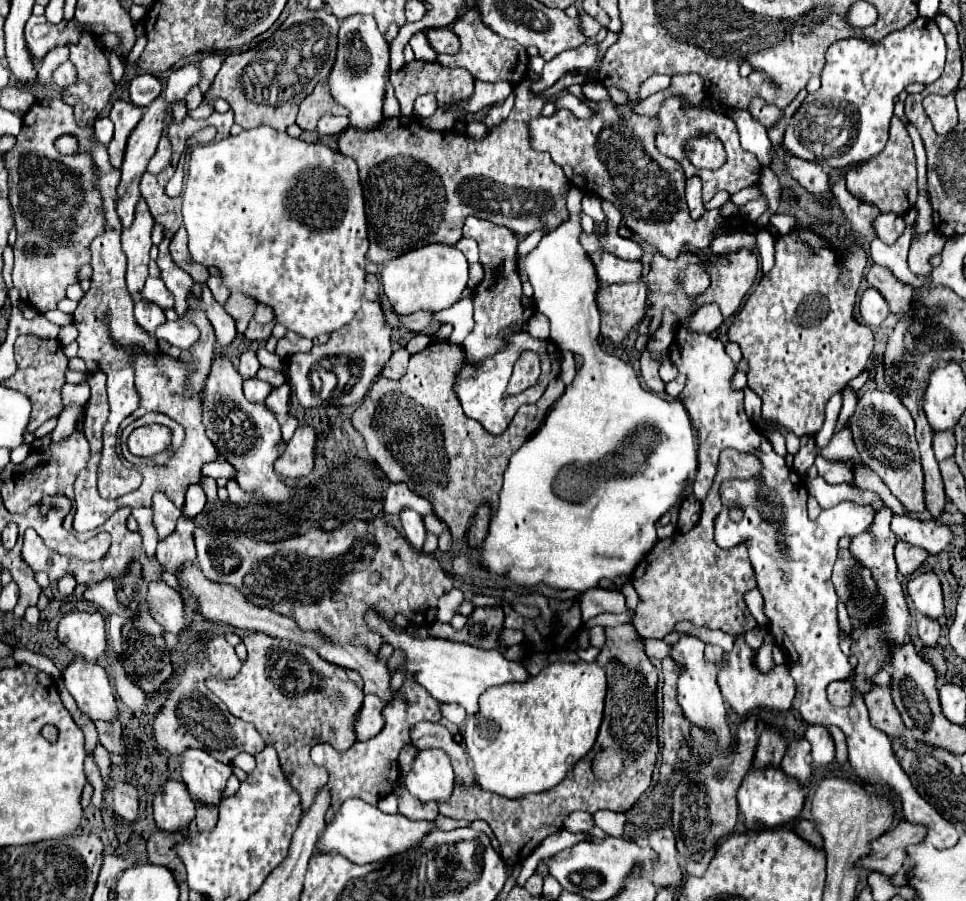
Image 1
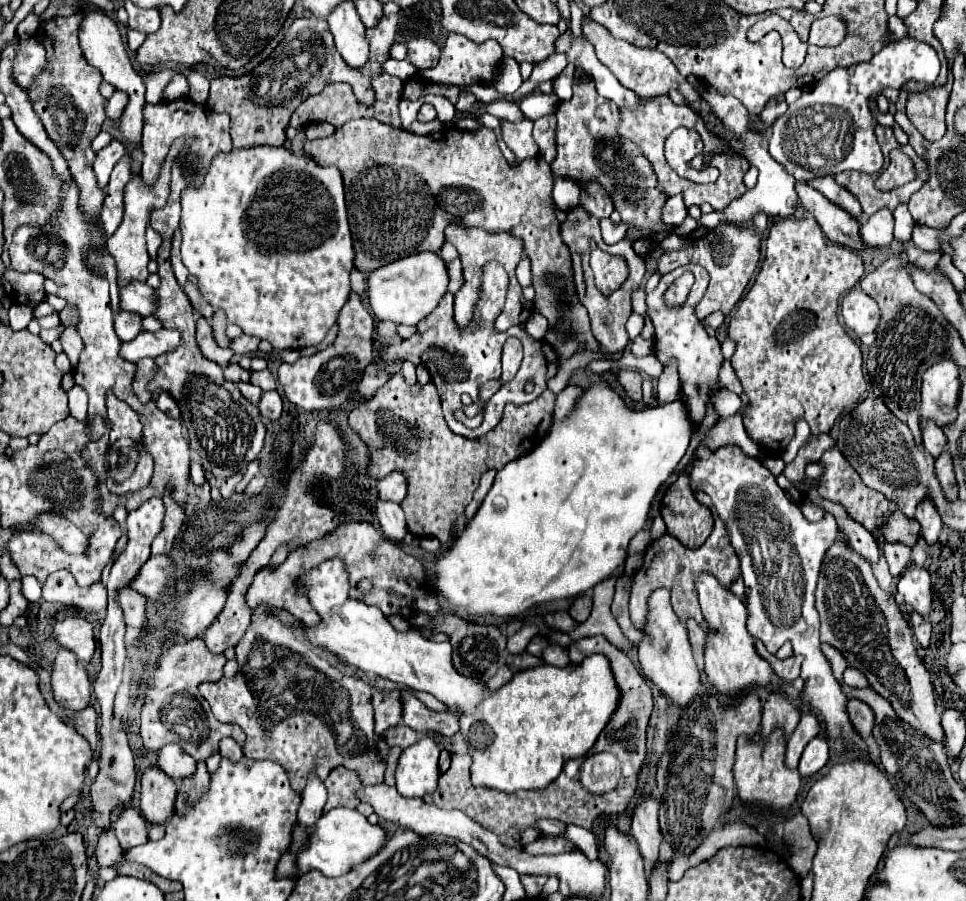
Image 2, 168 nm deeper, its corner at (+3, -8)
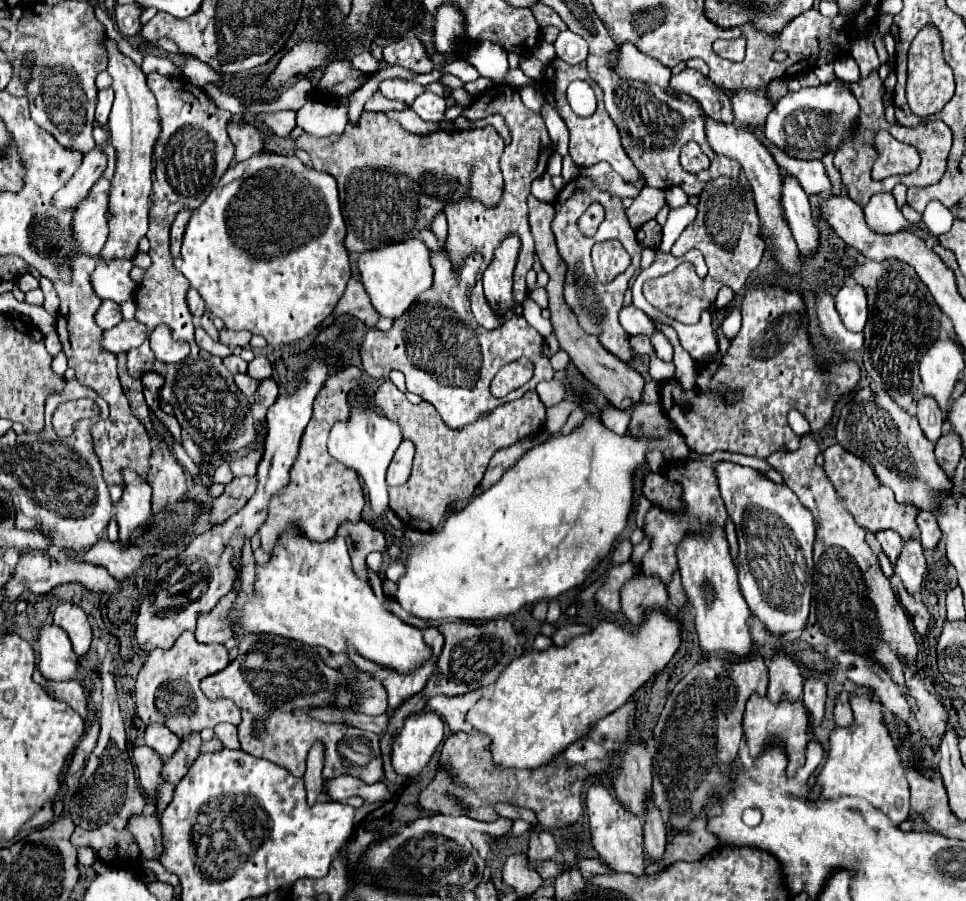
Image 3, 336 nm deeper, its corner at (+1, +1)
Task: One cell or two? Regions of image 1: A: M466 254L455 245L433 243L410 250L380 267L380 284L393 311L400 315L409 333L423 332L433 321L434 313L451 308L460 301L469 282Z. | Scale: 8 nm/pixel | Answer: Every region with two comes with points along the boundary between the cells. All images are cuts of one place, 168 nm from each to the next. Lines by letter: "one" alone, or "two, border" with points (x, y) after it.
A: two, border (433, 313), (429, 310), (420, 309), (400, 315)

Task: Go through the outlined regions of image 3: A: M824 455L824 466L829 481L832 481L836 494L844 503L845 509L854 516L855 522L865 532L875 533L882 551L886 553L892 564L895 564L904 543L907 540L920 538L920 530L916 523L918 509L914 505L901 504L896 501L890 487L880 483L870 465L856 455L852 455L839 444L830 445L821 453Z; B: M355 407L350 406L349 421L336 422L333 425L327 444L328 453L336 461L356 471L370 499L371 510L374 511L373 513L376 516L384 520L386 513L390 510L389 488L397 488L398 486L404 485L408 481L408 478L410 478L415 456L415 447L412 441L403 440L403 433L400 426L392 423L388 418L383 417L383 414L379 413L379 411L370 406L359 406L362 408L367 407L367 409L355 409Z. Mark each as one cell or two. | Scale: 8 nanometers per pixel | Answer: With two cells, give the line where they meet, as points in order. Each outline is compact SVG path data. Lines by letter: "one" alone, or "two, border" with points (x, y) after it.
A: two, border (875, 533), (882, 529), (892, 529), (904, 542)
B: two, border (402, 439), (393, 452), (387, 466), (385, 480), (389, 487)

